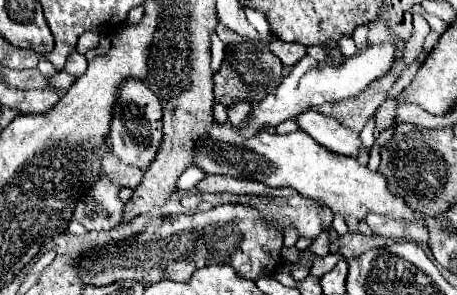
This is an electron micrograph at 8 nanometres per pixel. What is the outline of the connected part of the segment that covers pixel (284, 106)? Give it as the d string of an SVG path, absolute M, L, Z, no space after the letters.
M395 43L367 45L355 57L345 59L341 65L329 63L329 59L315 61L309 55L303 57L297 65L293 65L291 73L281 81L281 85L275 91L271 91L261 103L257 103L253 107L251 119L245 125L245 129L241 127L241 133L253 135L267 125L277 127L281 121L297 117L305 109L311 109L311 107L317 107L323 103L339 103L339 101L353 99L353 97L361 95L361 91L365 91L365 87L369 87L373 81L385 77L391 71L393 61L395 61L395 49L397 49Z

